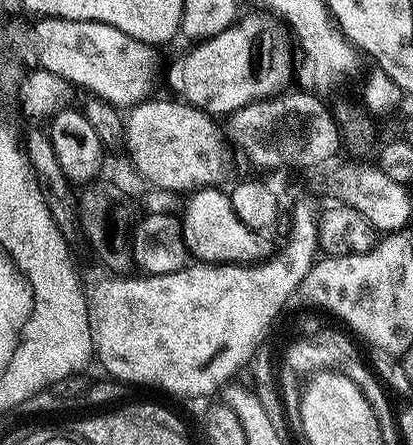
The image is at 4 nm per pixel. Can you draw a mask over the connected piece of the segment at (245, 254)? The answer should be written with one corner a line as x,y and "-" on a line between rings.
210,185
194,190
189,195
191,197
185,203
185,216
180,216
179,219
185,250
192,258
193,255
197,258
194,260
205,265
252,264
262,258
261,243
257,240
260,239
258,232
252,231
247,225
243,225
243,221
239,221
229,195
221,192
221,189
220,186

